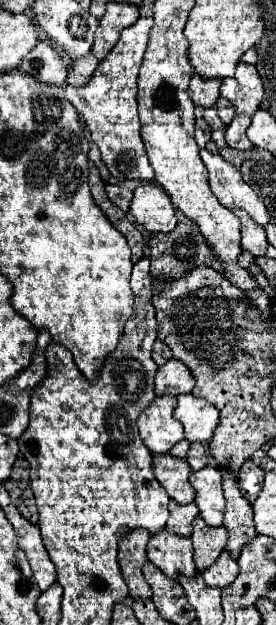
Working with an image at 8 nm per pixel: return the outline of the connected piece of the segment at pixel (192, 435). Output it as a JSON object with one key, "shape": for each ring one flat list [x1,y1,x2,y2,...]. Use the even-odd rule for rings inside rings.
{"shape":[[179,395,179,405,175,407,175,419,185,429,187,441,211,441,217,425,219,425,219,411,203,399,193,395]]}

